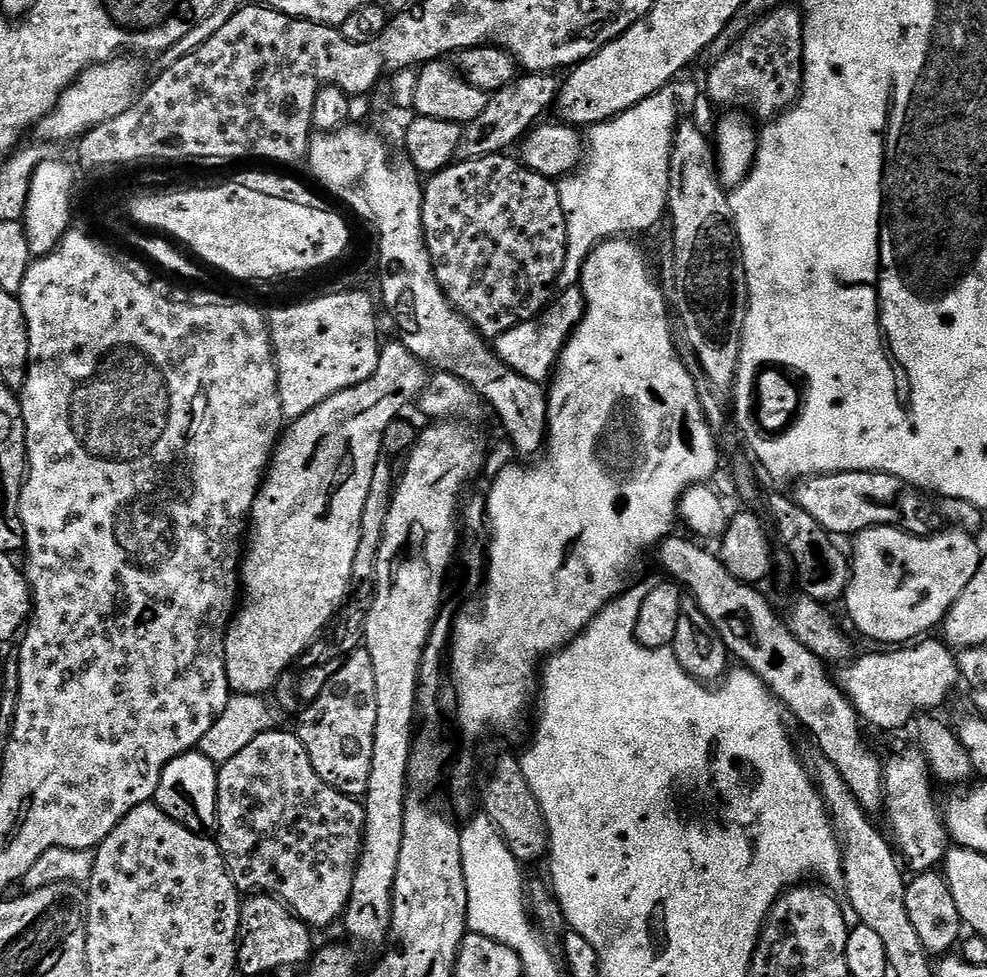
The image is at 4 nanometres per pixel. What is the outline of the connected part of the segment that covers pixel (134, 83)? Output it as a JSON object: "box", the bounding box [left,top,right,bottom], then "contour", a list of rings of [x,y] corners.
{"box":[34,58,144,142],"contour":[[[117,58],[107,60],[104,64],[92,64],[61,94],[56,109],[41,118],[34,129],[35,135],[40,135],[39,139],[44,142],[76,142],[94,126],[110,118],[118,118],[118,114],[125,112],[135,102],[141,87],[140,79],[143,78],[144,72],[136,60],[139,59]]]}

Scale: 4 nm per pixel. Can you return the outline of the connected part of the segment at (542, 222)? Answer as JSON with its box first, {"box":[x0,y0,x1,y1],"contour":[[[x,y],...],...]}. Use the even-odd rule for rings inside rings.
{"box":[422,154,568,338],"contour":[[[501,154],[498,156],[479,156],[473,160],[457,159],[448,167],[443,168],[441,172],[431,173],[427,177],[423,189],[422,226],[424,227],[424,241],[432,259],[432,269],[436,272],[440,289],[444,291],[448,301],[464,316],[465,320],[469,320],[476,327],[481,336],[485,338],[501,336],[503,332],[522,322],[530,322],[538,313],[543,312],[548,307],[554,295],[554,289],[557,287],[560,272],[564,269],[564,262],[568,253],[568,227],[566,226],[566,214],[562,210],[560,186],[557,181],[549,180],[548,177],[537,172],[531,172],[515,155]]]}

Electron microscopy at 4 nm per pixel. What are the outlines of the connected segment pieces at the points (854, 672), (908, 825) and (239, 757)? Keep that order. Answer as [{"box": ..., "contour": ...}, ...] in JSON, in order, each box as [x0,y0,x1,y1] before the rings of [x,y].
[{"box":[835,638,960,732],"contour":[[[932,638],[921,639],[911,646],[876,650],[880,652],[872,652],[869,656],[857,655],[835,673],[836,683],[865,725],[873,724],[884,732],[892,732],[908,723],[909,727],[917,714],[936,710],[932,708],[940,708],[947,702],[960,680],[956,658],[949,645],[939,639],[928,639]]]},{"box":[882,747,950,874],"contour":[[[911,747],[901,756],[884,764],[882,816],[888,819],[887,831],[890,833],[891,843],[898,849],[899,859],[906,865],[907,871],[923,874],[943,865],[950,849],[950,837],[948,829],[944,827],[944,818],[938,804],[936,808],[936,796],[932,793],[934,780],[929,773],[928,763],[919,747]]]},{"box":[216,730,364,929],"contour":[[[273,730],[258,734],[244,750],[235,754],[234,758],[226,761],[225,764],[219,765],[216,827],[218,829],[220,853],[224,856],[228,873],[237,892],[241,894],[264,893],[268,896],[275,896],[297,920],[308,925],[309,929],[328,928],[335,920],[337,923],[343,917],[344,909],[348,907],[348,899],[354,886],[356,864],[360,861],[360,853],[364,847],[364,806],[359,799],[326,786],[326,782],[322,782],[322,778],[318,778],[318,774],[310,762],[310,754],[306,754],[306,746],[302,746],[300,737],[296,735],[295,731],[280,731]]]}]

